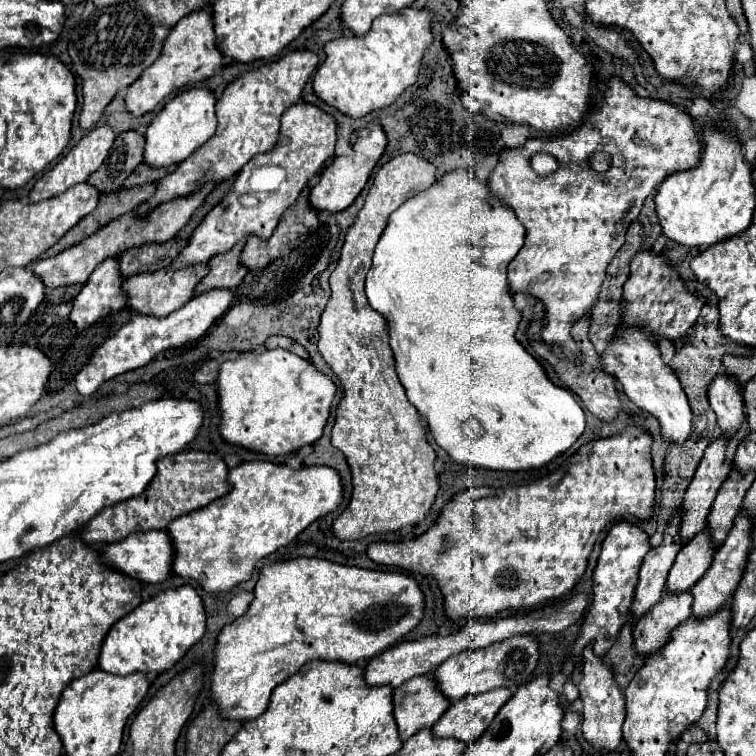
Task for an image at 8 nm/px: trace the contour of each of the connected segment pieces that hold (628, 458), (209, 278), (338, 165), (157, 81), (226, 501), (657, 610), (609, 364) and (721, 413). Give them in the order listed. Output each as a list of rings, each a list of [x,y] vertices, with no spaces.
[[[627,427],[623,433],[609,437],[609,439],[599,439],[599,441],[591,441],[587,445],[583,445],[571,459],[569,467],[559,475],[559,477],[545,477],[539,479],[531,485],[525,487],[513,487],[513,489],[505,489],[505,491],[497,491],[495,495],[485,495],[485,497],[471,497],[475,495],[475,489],[471,491],[463,491],[459,495],[455,495],[441,511],[437,523],[433,527],[427,529],[427,533],[423,533],[421,537],[409,541],[409,543],[371,543],[367,549],[367,555],[379,563],[379,565],[387,565],[387,567],[399,567],[403,571],[413,571],[413,573],[421,573],[421,575],[431,575],[435,577],[443,599],[445,599],[445,615],[451,621],[461,621],[465,617],[473,617],[473,619],[485,619],[485,617],[495,617],[503,611],[515,611],[515,609],[523,609],[523,607],[535,607],[547,601],[555,601],[563,595],[567,595],[573,585],[577,583],[577,579],[585,573],[587,567],[587,557],[599,537],[599,533],[611,523],[617,523],[625,517],[635,517],[641,521],[647,521],[653,515],[653,501],[655,501],[655,475],[653,475],[653,467],[651,467],[651,435],[639,427]]]
[[[239,241],[239,245],[235,245],[235,249],[215,255],[209,261],[211,271],[197,283],[195,293],[203,293],[203,291],[209,291],[215,287],[227,287],[227,289],[237,287],[241,283],[241,279],[249,273],[247,267],[241,263],[243,247],[245,247],[245,241]]]
[[[369,123],[367,127],[363,127],[353,137],[353,155],[349,155],[349,157],[347,155],[335,157],[333,163],[321,173],[319,181],[311,189],[311,205],[317,211],[327,209],[331,213],[347,209],[355,201],[355,197],[361,193],[361,189],[365,187],[373,167],[377,165],[377,161],[385,153],[385,147],[387,147],[387,135],[385,135],[385,129],[379,123]]]
[[[211,5],[199,9],[199,13],[189,13],[171,33],[167,35],[167,41],[163,43],[163,53],[155,59],[155,65],[149,65],[143,71],[143,77],[131,85],[125,93],[125,103],[127,109],[133,115],[143,115],[155,105],[159,105],[169,93],[185,87],[187,83],[197,83],[203,81],[211,75],[215,75],[221,67],[225,65],[225,57],[217,47],[217,37],[215,37],[215,27],[213,27],[213,11]]]
[[[245,461],[239,467],[231,469],[227,479],[233,485],[233,489],[225,497],[213,501],[211,505],[199,511],[187,513],[171,521],[171,525],[167,527],[175,545],[175,573],[199,581],[201,587],[211,593],[229,591],[237,583],[251,579],[257,561],[291,543],[315,519],[335,511],[343,501],[341,477],[333,467],[327,465],[291,469],[287,465],[277,465],[271,461]]]
[[[691,593],[663,595],[659,605],[655,605],[645,617],[641,617],[633,627],[635,651],[643,657],[657,653],[671,639],[671,631],[677,629],[691,615]]]
[[[627,327],[611,341],[607,351],[601,355],[603,357],[603,367],[607,373],[615,375],[617,381],[623,385],[625,395],[643,411],[649,411],[657,417],[661,425],[661,435],[663,441],[667,443],[677,443],[683,445],[691,433],[691,407],[689,401],[679,385],[677,375],[673,373],[671,367],[667,367],[661,361],[659,347],[653,337],[649,337],[643,329],[639,327]]]
[[[717,375],[709,385],[707,397],[709,397],[711,409],[717,415],[717,425],[721,427],[721,433],[735,435],[745,421],[741,385],[737,385],[735,379],[731,381],[731,377]]]

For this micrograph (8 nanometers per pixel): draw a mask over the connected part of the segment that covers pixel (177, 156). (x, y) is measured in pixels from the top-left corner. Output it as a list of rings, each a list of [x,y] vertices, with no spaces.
[[[195,87],[175,95],[151,121],[145,133],[145,157],[143,161],[151,167],[169,167],[173,163],[185,161],[195,149],[199,149],[217,127],[215,115],[215,95],[207,87]]]

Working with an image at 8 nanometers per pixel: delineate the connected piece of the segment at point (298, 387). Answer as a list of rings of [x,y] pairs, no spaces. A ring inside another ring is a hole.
[[[271,349],[257,355],[241,353],[239,359],[225,361],[217,377],[217,391],[225,441],[265,455],[287,455],[323,435],[337,387],[311,361],[287,349]]]

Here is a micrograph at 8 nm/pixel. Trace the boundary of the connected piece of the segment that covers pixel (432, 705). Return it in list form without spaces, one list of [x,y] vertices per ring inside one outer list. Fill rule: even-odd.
[[[429,675],[415,677],[397,687],[393,693],[393,715],[399,727],[399,739],[405,743],[421,729],[433,727],[449,705],[451,703],[437,691]]]

